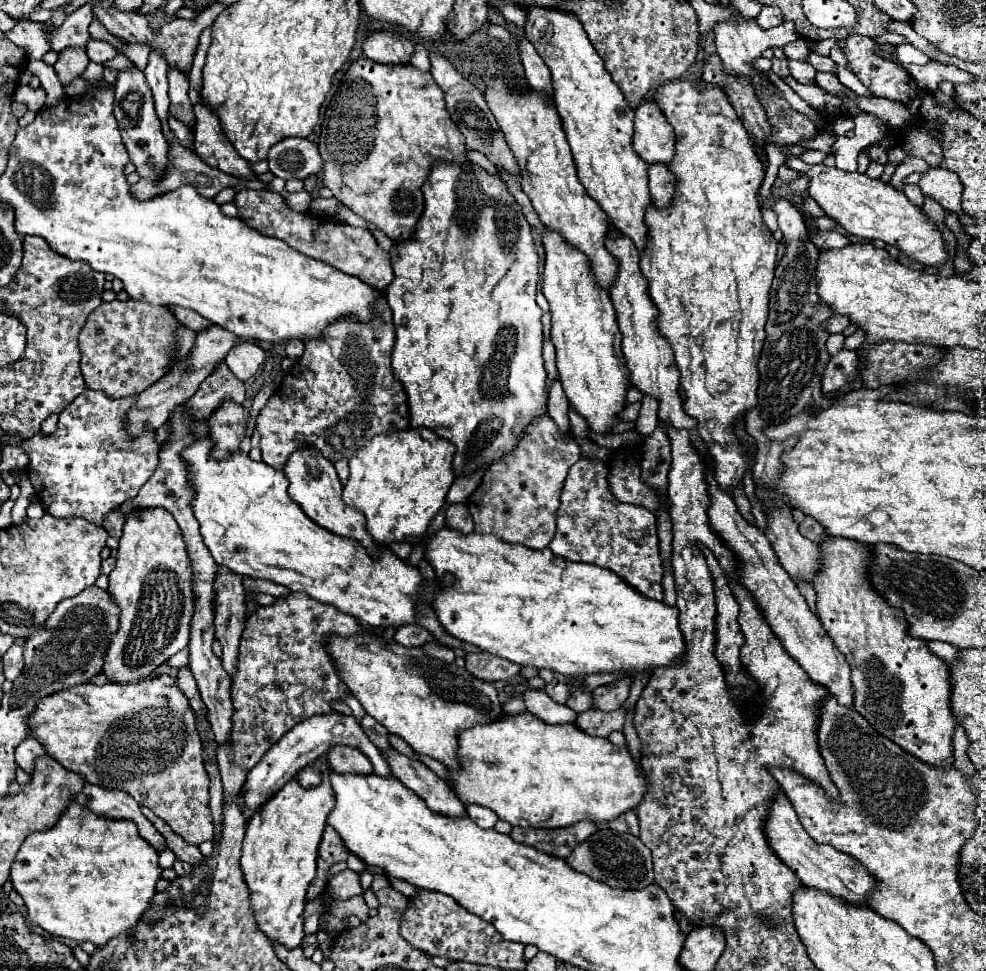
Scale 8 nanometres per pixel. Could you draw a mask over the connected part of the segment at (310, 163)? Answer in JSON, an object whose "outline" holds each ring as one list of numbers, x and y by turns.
{"outline":[[284,138,268,152,270,172,278,178,306,178,322,170,318,146,308,138]]}

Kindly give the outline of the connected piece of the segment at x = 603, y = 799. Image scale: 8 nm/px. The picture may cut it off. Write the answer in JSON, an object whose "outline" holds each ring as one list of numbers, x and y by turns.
{"outline":[[524,712,524,714,516,714,516,716,504,716,500,722,488,724,488,726,474,726,470,730,460,732,458,736,458,758,462,762,462,770,460,772,450,772,450,780,456,784,456,796,464,802,464,804,480,804,486,806,490,810,494,810,500,820,510,822,512,826,522,826,522,828,564,828,564,826,572,826,578,822,594,822,598,826,604,826,612,820,616,820,620,814,628,812,628,810,636,810,638,804,642,802,642,798,646,796,646,772,640,768,640,762,634,760,634,756,630,754,628,746,614,746,608,742,608,738,598,738,598,736,590,736,584,730,578,730,578,726,574,724,548,724,544,720,540,720,538,716]]}

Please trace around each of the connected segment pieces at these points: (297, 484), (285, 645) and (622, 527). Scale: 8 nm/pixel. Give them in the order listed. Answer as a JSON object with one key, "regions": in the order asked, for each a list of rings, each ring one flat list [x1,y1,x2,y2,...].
{"regions":[[[300,446,286,460,284,474,290,480,290,488,288,488,290,498,294,502,298,502,302,506,302,510,306,510,308,518,312,518,314,522,318,522,320,526,324,526,326,530,330,530,334,534,358,540,368,550,378,548,372,542,370,534,364,530,364,516,358,510,352,510,350,506,346,506,346,502,342,500,342,482,334,470,334,464,330,464,330,460,324,458,320,454,320,450,314,450,312,446]],[[288,594,284,598,278,598,272,606,264,606,256,610,248,620,246,628,242,632,240,640,240,656,238,656,238,668,232,676,232,704,234,704,234,716,232,716,232,746,222,748,218,746,218,770,224,784,224,800,234,798,244,780,246,772,254,768,262,756,278,742,290,728,300,724,306,718,312,718,316,714,330,714,332,702,344,700,350,690,338,676,336,662,332,662,332,656,328,654,328,638,330,636,358,636,366,634,366,628,356,622,356,618,350,618,348,614,342,614,340,610,334,610,334,606,326,606,322,602,314,602,308,594]],[[580,458,564,482,558,516,558,532,550,542,550,550,572,562,588,562,608,568,622,576,644,596,664,600,662,588,662,556,658,546,656,516,642,506,624,504,614,498,608,484,610,470,604,462]]]}

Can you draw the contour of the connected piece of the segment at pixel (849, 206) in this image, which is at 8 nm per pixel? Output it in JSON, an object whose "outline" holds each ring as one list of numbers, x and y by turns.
{"outline":[[788,156,786,164,810,176,808,196,814,198,822,206,826,216,834,218,846,232,858,238,882,240,886,244,892,244,902,252,906,252,912,260,918,260,920,264,944,266,948,262,950,258,946,248,948,242,944,240,944,234,938,228,938,224,892,184,886,184,882,180,872,180,860,172,844,172,836,166,834,168,828,168,824,164,810,166,802,162,798,156]]}

